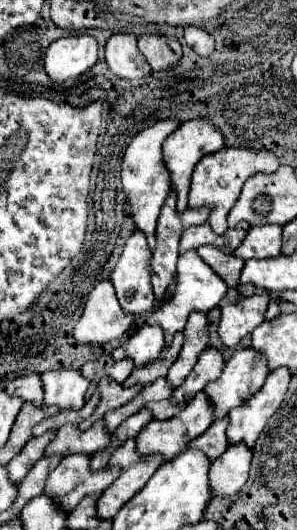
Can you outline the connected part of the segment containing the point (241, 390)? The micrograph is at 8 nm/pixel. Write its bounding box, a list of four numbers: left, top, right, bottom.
[204,347,266,419]

